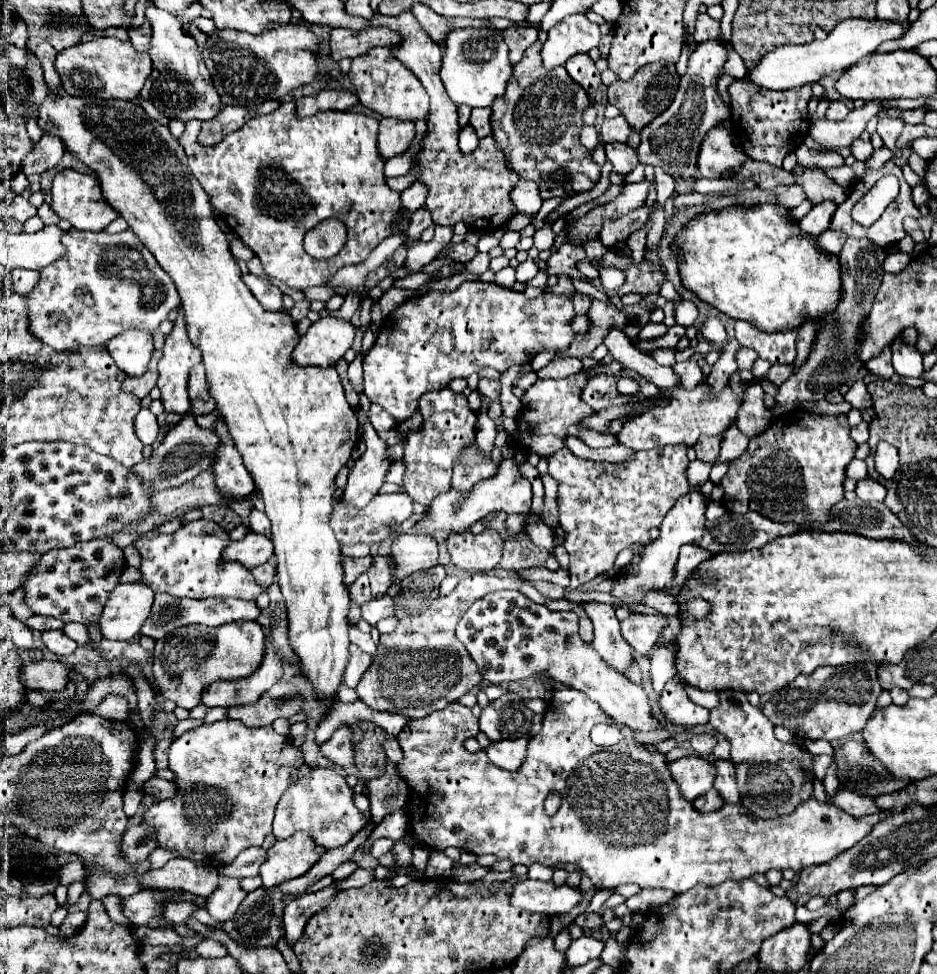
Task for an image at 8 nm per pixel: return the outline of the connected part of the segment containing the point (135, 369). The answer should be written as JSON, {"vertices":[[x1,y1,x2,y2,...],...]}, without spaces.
{"vertices":[[126,330,108,342,108,352,116,366,130,376,138,376,148,370,152,350,152,334,144,330]]}

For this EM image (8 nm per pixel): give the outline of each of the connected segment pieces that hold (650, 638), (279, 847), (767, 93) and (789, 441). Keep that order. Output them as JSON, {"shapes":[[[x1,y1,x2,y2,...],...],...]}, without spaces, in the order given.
{"shapes":[[[630,614,622,620,622,636,632,646,636,654,646,656,654,646,656,638,662,636,668,626,668,616,664,614]],[[294,834,290,838,276,840,276,844,268,850,268,860,260,868,264,886,272,888,306,874,324,852,326,850,312,842,308,834]],[[734,80,728,86,728,94,730,94,730,108,734,112,730,124,734,134,740,138,746,156,780,168,784,156,794,152,804,142,810,130,808,100,812,96,812,88,800,86,796,90,772,92,772,90,764,90,762,86,756,86,754,82]],[[798,410,796,418,772,422,768,430,750,440,740,458,730,462,722,478,724,506,730,512,754,510,776,522,826,522,830,508,844,498,844,470,856,450,846,414,828,416]]]}

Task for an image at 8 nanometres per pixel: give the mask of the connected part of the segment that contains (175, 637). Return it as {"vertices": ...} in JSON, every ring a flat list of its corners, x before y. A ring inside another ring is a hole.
{"vertices":[[228,622,212,630,212,640,200,640,198,644,186,640,186,636,182,636,180,632,172,632,160,638,160,642,156,642,152,670,154,680,162,690,164,698,174,700,178,706,186,710,192,710,200,704,200,694,204,686,208,686,210,682,238,680,250,676,264,656,264,642,266,632,258,622]]}

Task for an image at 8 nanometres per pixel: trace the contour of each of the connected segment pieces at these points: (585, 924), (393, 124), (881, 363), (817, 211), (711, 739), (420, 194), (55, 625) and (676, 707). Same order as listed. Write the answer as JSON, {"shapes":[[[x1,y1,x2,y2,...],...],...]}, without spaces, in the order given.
{"shapes":[[[582,914,574,920,578,926,582,926,584,930,594,930,594,928,600,928,604,922,602,922,602,916,600,914]],[[382,118,380,120,380,134,378,134,378,148,382,158,400,156,408,150,410,142,416,136,414,122,400,122,396,118]],[[886,346,880,356,876,356,876,358,866,362,866,368,874,376,878,376,880,380,890,380,890,376,894,374,894,368,892,368,892,350,888,350,888,346]],[[824,200,820,204,816,204,798,224,804,232,818,236,820,232,824,232,830,226,830,218,836,212,836,204,832,200]],[[700,732,700,734,694,734,690,738,690,746,692,750,698,754,698,756,704,756,708,758,714,750,714,746,718,744,718,738,714,734,708,734,708,732]],[[412,184,408,190,402,192,402,212,406,212,406,218,410,218,426,198,426,186,424,184]],[[34,614,30,620,26,620,26,624,30,626,30,628,34,628,34,630,60,630,62,626,64,626,64,622,62,620,58,620,58,618,52,618,52,616,38,616,38,614]],[[675,678,674,682,666,683,659,699,660,712,658,712,658,716,664,714,666,720,672,724,692,726,692,724,696,724,694,720,698,720,698,724,706,724,708,710,690,702,684,692,684,686,681,685]]]}

